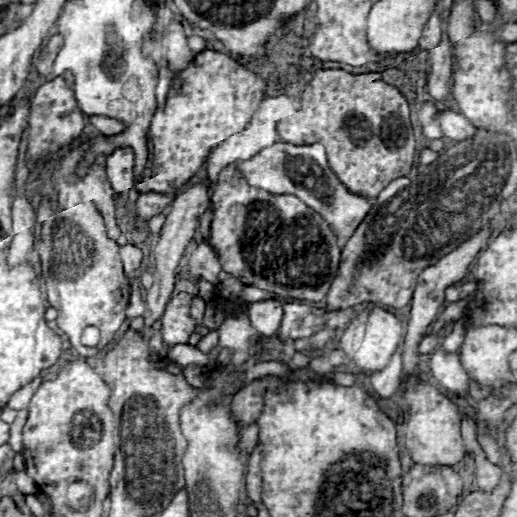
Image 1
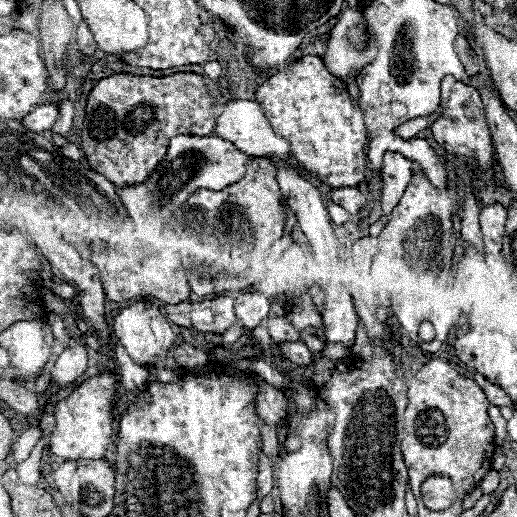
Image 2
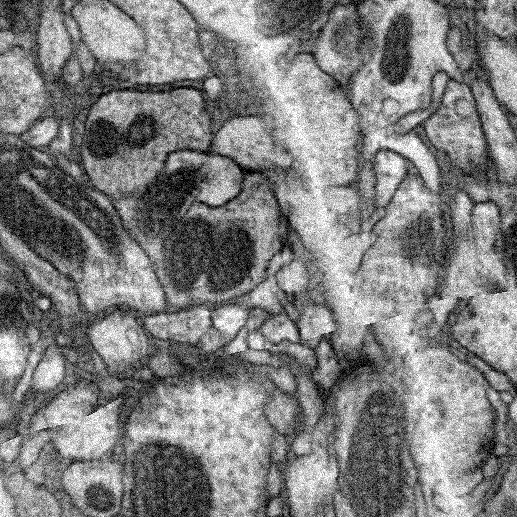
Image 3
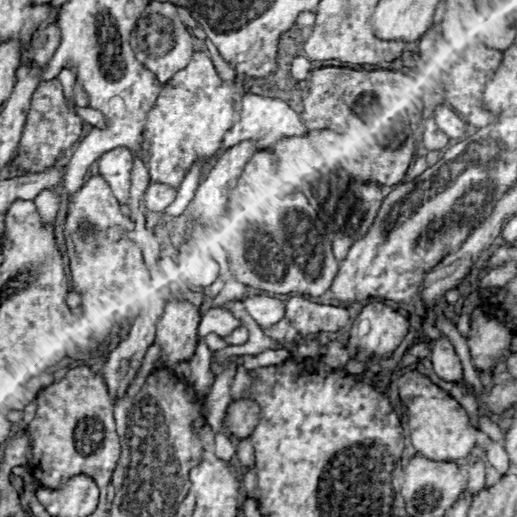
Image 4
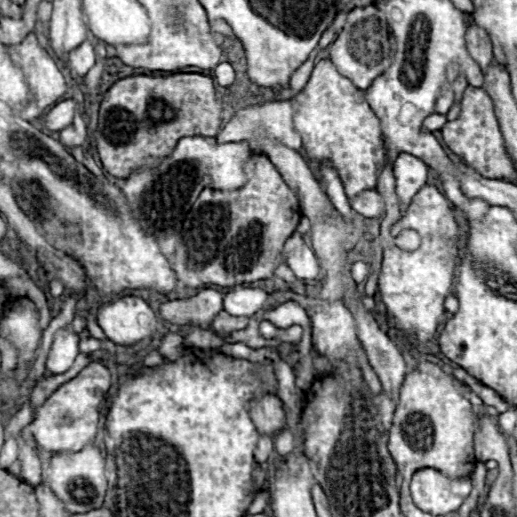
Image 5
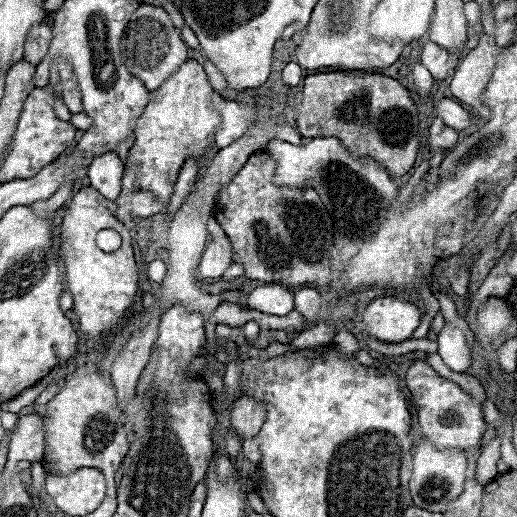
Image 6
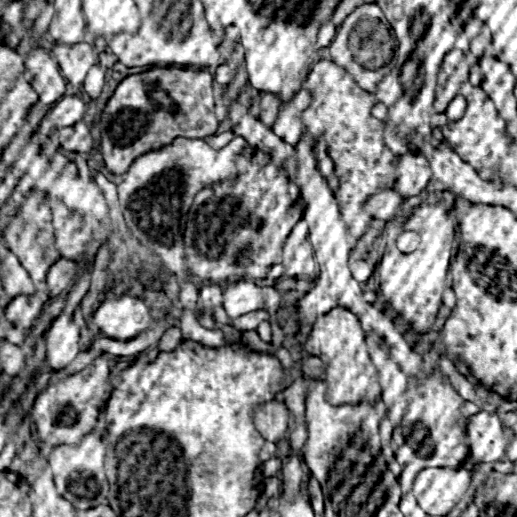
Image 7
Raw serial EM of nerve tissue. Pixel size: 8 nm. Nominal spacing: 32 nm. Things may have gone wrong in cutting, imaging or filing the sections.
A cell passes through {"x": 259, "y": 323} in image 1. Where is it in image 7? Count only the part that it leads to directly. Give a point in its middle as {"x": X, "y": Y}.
{"x": 242, "y": 296}

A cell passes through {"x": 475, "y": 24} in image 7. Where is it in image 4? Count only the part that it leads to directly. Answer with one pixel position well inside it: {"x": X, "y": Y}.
{"x": 46, "y": 41}

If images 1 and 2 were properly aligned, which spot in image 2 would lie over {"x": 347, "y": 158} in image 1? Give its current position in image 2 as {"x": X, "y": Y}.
{"x": 147, "y": 150}

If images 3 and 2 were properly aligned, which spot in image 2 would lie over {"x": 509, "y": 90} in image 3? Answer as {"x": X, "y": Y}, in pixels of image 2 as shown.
{"x": 516, "y": 93}

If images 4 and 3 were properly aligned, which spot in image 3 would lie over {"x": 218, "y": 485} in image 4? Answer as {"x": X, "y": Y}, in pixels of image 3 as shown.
{"x": 308, "y": 483}

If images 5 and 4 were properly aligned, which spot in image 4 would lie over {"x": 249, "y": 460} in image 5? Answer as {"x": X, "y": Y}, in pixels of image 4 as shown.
{"x": 259, "y": 467}

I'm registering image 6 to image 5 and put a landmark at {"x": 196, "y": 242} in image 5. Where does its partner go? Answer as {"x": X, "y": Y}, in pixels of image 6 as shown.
{"x": 320, "y": 242}

